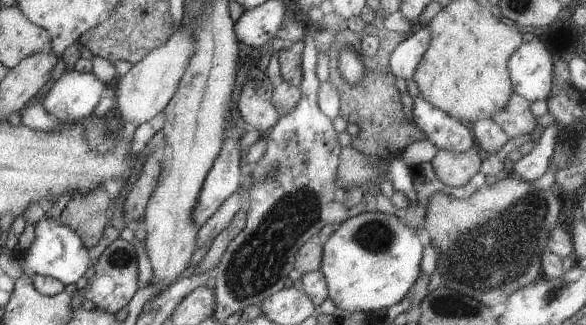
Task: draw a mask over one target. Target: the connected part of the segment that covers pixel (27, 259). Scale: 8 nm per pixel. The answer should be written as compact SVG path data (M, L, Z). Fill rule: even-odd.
M42 218L34 228L32 245L21 255L19 262L22 273L32 275L44 275L61 281L64 285L75 283L77 279L88 275L91 270L92 260L88 257L88 251L80 236L76 235L67 225L62 225L58 220Z

